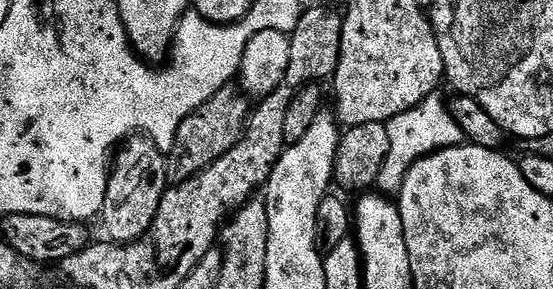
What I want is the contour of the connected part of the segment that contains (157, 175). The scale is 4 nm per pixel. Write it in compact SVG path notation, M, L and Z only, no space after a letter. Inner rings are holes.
M133 134L119 145L110 164L104 204L98 217L99 223L104 223L104 232L108 235L105 237L111 243L129 244L142 238L150 228L150 222L158 212L158 202L162 202L164 189L169 187L165 159L165 153L159 146L143 134Z

